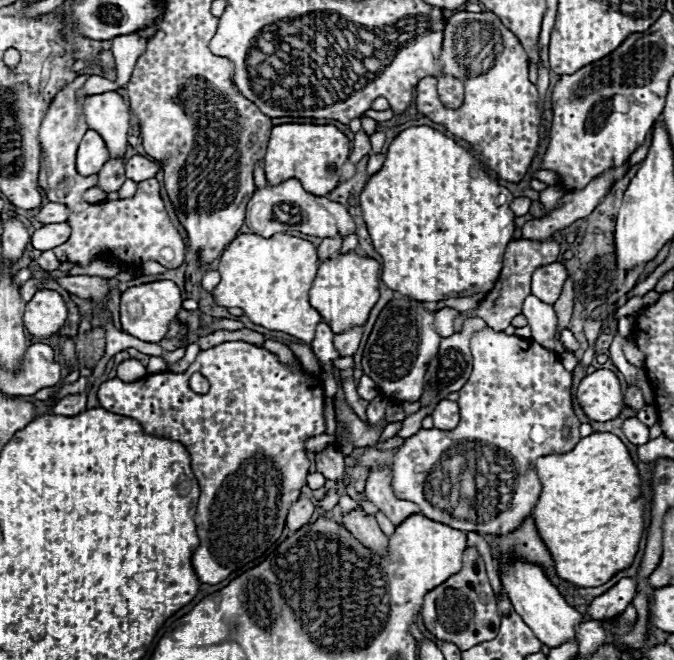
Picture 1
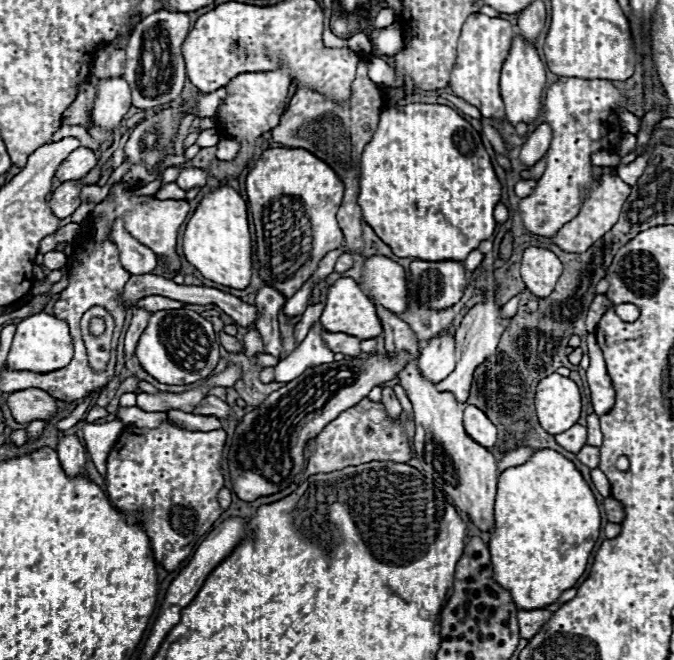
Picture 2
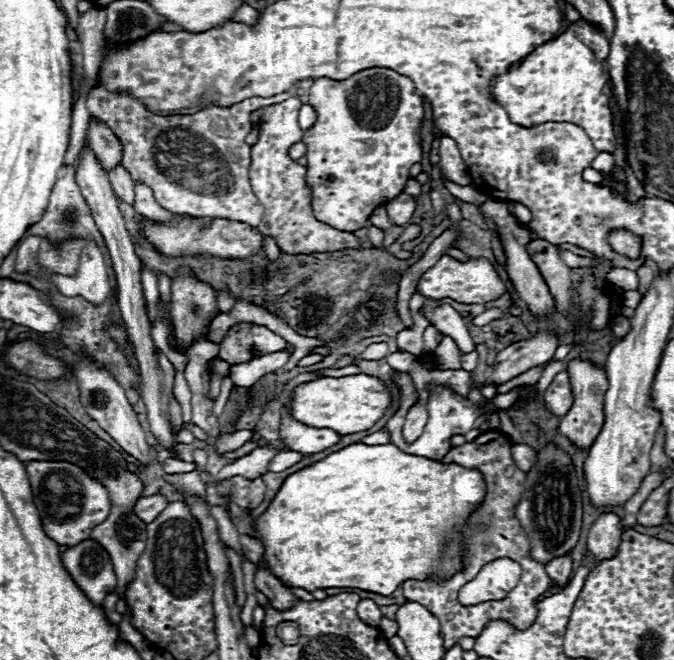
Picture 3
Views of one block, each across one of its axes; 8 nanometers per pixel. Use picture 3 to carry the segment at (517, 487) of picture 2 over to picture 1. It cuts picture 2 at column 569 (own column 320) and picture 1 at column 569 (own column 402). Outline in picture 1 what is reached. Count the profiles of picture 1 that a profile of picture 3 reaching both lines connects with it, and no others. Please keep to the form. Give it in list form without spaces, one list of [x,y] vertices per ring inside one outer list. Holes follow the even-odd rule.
[[[594,432],[582,438],[574,450],[556,456],[542,456],[536,462],[536,472],[542,480],[542,494],[534,508],[538,532],[556,562],[556,572],[562,580],[578,588],[602,586],[620,570],[626,570],[638,552],[644,532],[644,506],[642,478],[638,466],[630,458],[626,444],[610,432]]]

